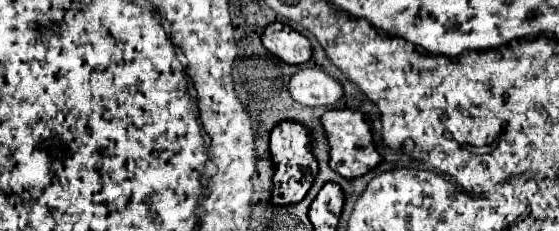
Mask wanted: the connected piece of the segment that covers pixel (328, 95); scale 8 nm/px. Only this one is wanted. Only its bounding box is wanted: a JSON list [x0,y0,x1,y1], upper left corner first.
[289,68,345,106]

